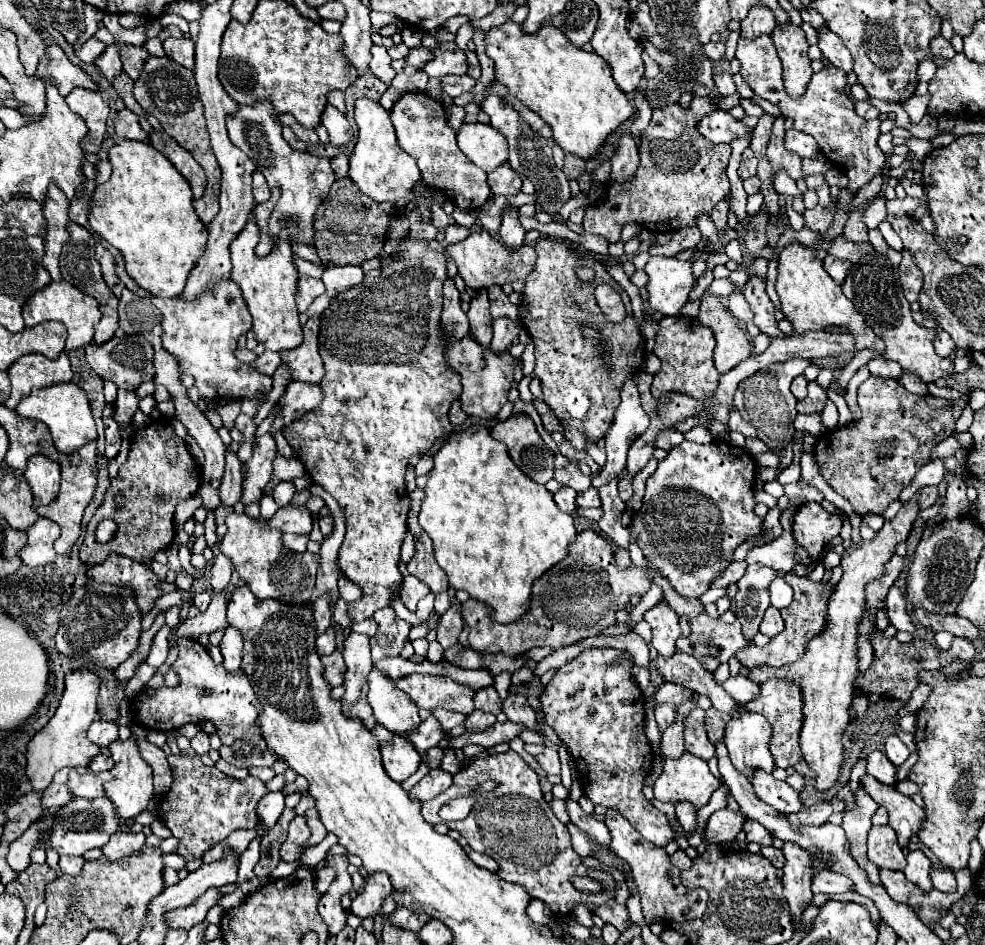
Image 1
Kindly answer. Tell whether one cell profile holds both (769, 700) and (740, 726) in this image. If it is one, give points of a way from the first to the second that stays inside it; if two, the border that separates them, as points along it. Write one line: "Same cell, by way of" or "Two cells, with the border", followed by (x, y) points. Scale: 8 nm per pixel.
Two cells, with the border (742, 704), (747, 711), (758, 713), (769, 721), (772, 727), (769, 749), (776, 766)

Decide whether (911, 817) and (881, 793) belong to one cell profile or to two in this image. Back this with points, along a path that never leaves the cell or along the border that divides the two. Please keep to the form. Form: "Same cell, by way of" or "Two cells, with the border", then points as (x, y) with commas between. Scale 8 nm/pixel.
Same cell, by way of (895, 801)

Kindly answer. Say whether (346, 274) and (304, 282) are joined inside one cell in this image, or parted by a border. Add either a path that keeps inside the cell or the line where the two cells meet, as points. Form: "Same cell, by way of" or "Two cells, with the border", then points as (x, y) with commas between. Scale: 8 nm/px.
Two cells, with the border (300, 312), (305, 312), (306, 310), (308, 310), (308, 308), (312, 306), (313, 301), (317, 297), (320, 297), (326, 291), (326, 287), (322, 279)

